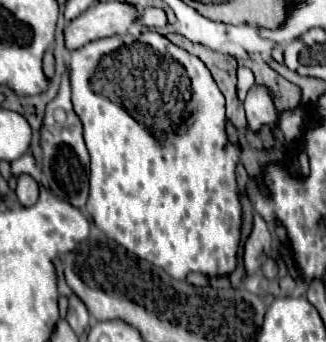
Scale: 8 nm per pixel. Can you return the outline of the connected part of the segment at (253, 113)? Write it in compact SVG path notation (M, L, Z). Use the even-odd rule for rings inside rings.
M254 84L244 100L246 118L250 132L258 134L262 126L276 122L276 106L274 106L274 94L268 86Z

